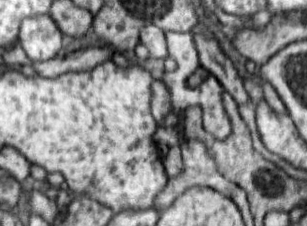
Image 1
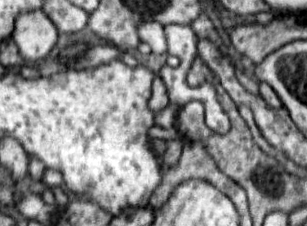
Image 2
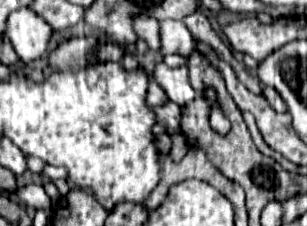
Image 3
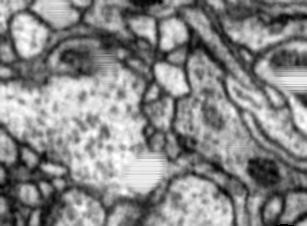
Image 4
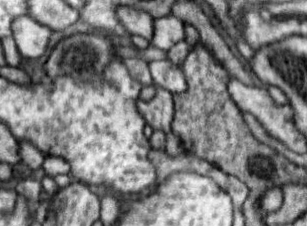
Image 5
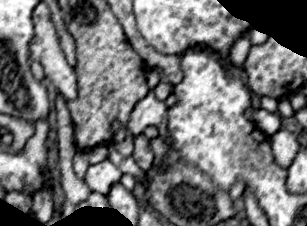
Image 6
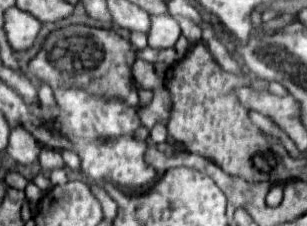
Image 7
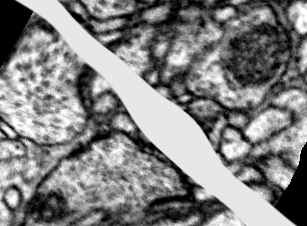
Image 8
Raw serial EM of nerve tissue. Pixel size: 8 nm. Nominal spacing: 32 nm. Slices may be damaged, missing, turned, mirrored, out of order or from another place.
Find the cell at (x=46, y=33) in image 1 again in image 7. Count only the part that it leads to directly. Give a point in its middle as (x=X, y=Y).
(x=20, y=28)

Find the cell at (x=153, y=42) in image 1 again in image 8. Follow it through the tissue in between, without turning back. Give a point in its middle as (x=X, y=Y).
(x=261, y=126)

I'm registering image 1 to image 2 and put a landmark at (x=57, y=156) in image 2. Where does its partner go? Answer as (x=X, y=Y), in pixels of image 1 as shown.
(x=59, y=158)

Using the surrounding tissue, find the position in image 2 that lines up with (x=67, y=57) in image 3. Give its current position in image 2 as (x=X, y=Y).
(x=69, y=57)

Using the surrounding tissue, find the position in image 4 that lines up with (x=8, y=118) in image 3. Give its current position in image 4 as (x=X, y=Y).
(x=6, y=114)

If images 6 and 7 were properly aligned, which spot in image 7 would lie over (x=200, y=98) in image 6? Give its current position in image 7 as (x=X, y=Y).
(x=121, y=149)

